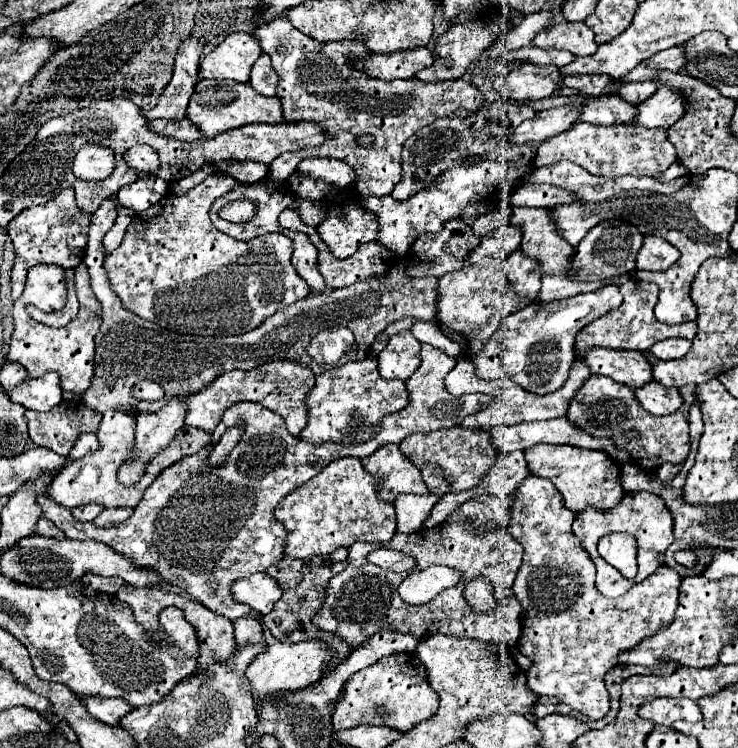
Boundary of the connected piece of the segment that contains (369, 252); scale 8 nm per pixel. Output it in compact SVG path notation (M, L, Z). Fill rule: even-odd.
M291 210L281 212L279 224L281 224L283 228L287 228L287 230L299 230L299 232L305 232L305 234L309 236L311 244L315 244L315 248L317 248L317 252L319 252L319 272L321 272L321 276L325 278L327 288L331 288L331 290L333 290L333 288L343 288L343 286L355 284L357 280L365 280L365 278L373 278L373 276L385 276L385 274L389 272L389 268L393 266L393 254L391 254L387 248L383 248L381 244L377 244L377 242L367 242L367 244L363 244L363 246L361 246L353 256L349 256L349 258L343 258L343 260L335 258L335 256L329 252L327 244L321 240L317 228L311 228L311 226L307 226L307 224L303 224L301 220L297 220L297 212L291 212Z

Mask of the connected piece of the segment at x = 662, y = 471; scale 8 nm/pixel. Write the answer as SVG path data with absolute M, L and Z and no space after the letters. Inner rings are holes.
M663 464L659 468L659 472L657 472L657 478L661 482L669 482L669 480L673 480L679 474L679 468L681 468L681 464Z

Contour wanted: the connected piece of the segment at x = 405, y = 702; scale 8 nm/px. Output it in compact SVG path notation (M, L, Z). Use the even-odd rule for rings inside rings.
M415 652L411 654L391 654L385 658L379 658L375 664L367 666L365 670L355 672L343 686L343 696L335 706L335 714L333 714L333 728L335 730L347 730L347 728L355 728L361 724L379 724L379 726L389 726L395 728L399 732L407 732L413 726L417 726L419 722L431 718L439 708L439 696L437 692L429 686L427 680L427 670L425 664L419 660L419 656ZM377 706L383 708L383 712L377 712Z

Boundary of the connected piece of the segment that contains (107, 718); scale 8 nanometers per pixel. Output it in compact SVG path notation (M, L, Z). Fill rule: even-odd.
M85 696L81 700L93 718L111 726L117 726L119 720L131 710L129 704L125 704L125 700L113 700L113 698L101 698L101 696Z

